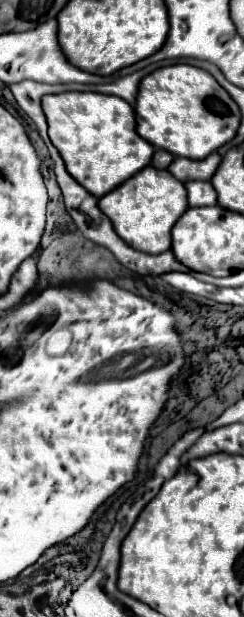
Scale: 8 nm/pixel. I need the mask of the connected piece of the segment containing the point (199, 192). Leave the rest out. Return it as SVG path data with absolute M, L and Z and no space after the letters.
M189 182L185 184L189 194L189 206L215 206L217 204L217 192L211 186L211 182Z

